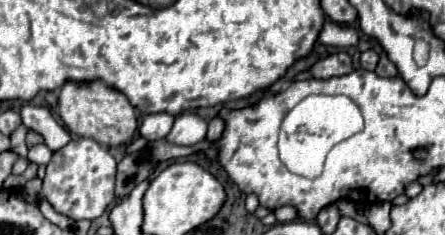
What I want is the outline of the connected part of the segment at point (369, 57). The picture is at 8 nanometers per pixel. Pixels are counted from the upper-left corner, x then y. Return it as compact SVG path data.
M365 50L359 56L359 66L365 70L375 70L377 62L379 62L379 54L375 50Z

